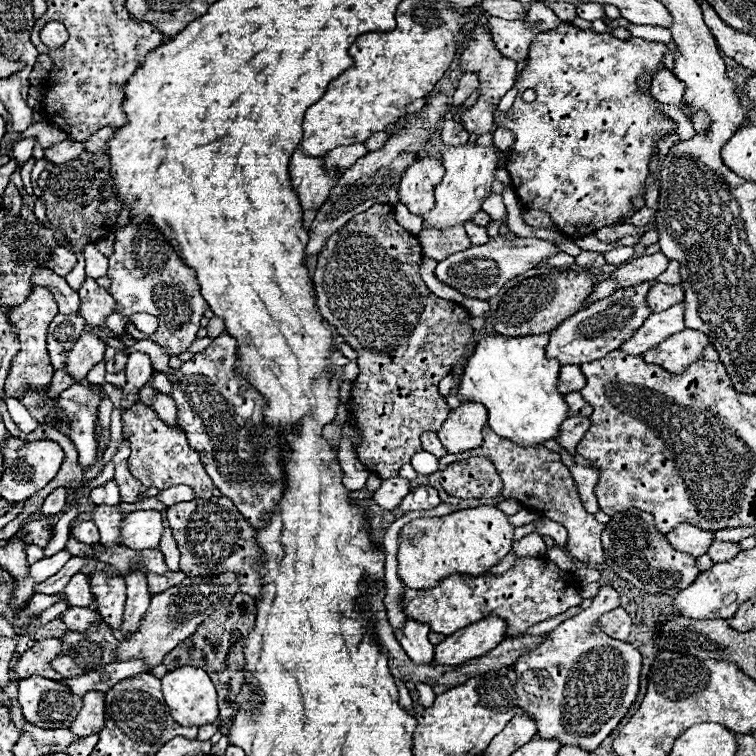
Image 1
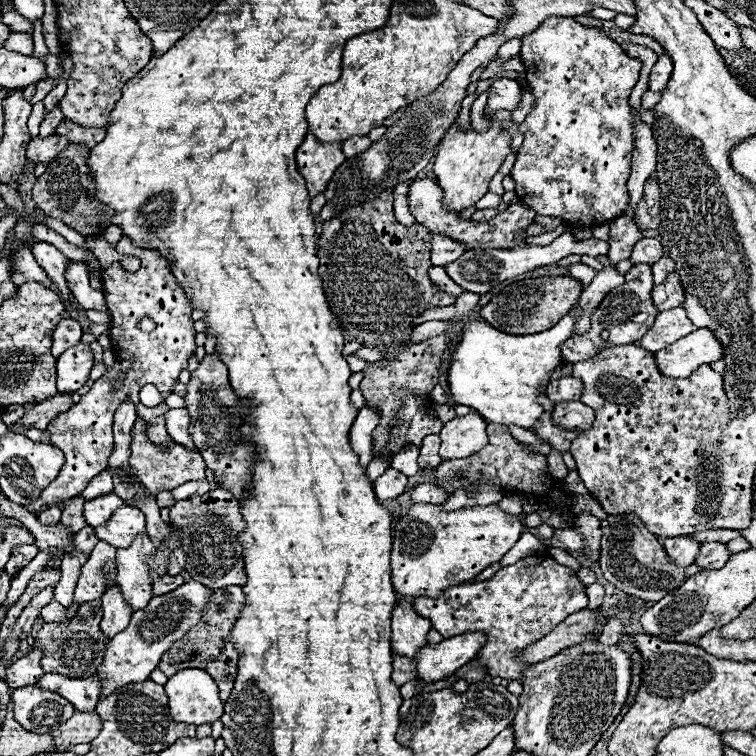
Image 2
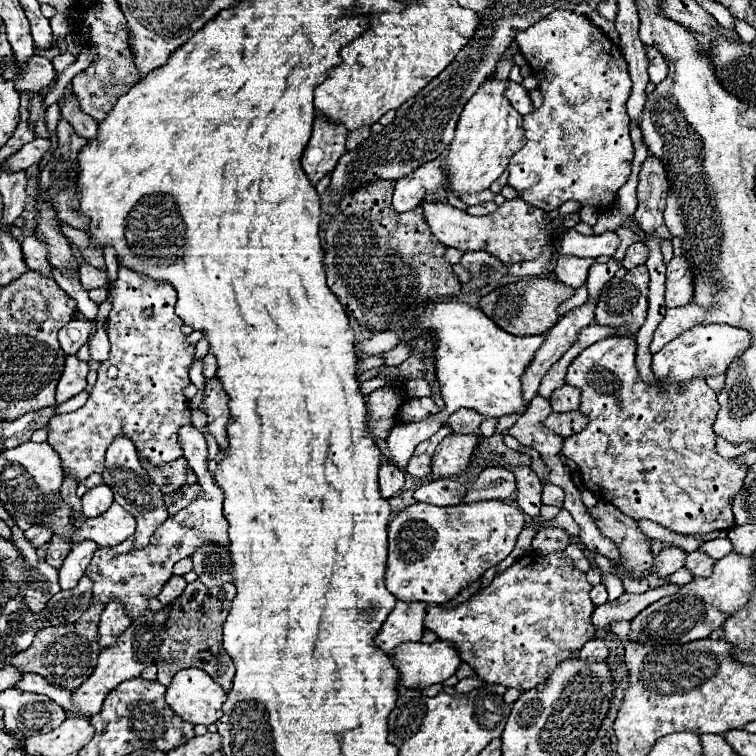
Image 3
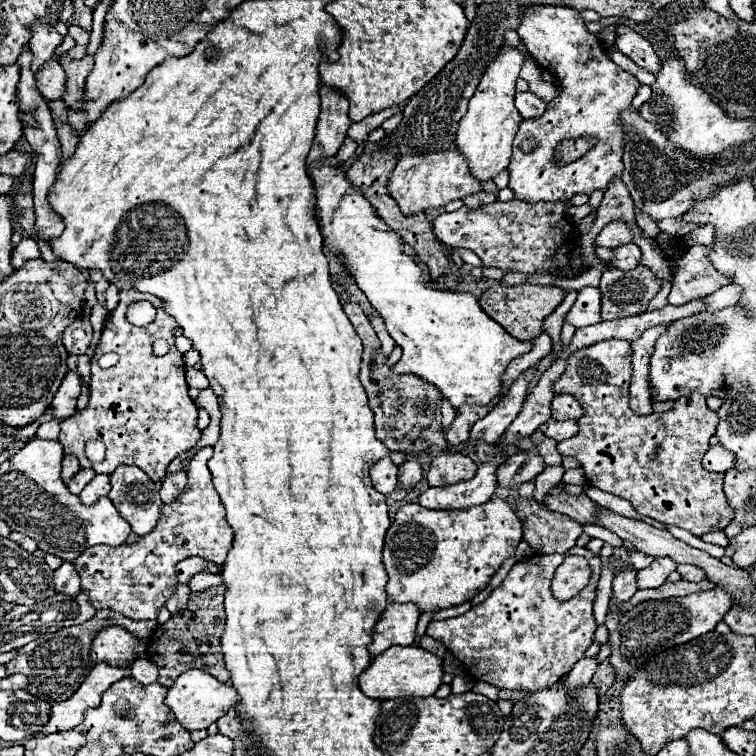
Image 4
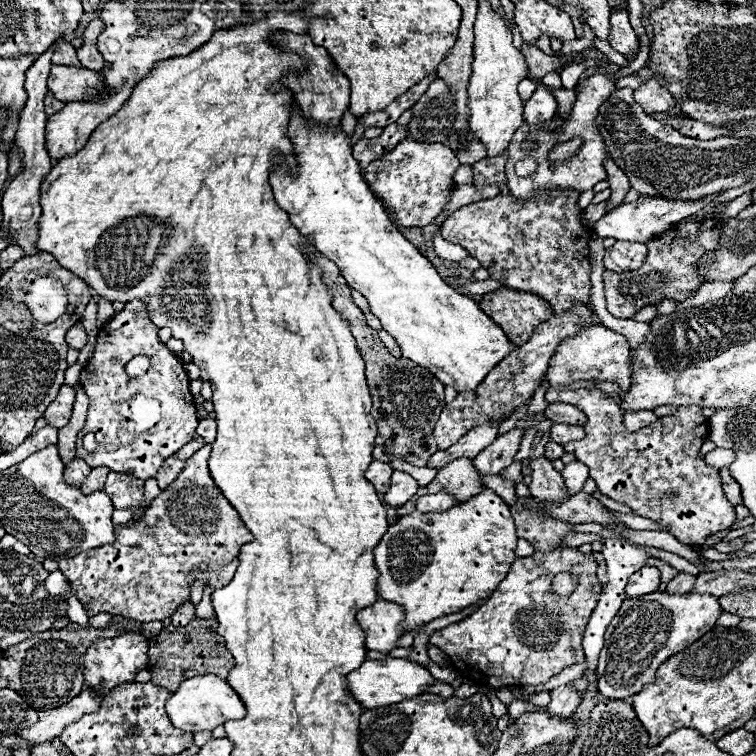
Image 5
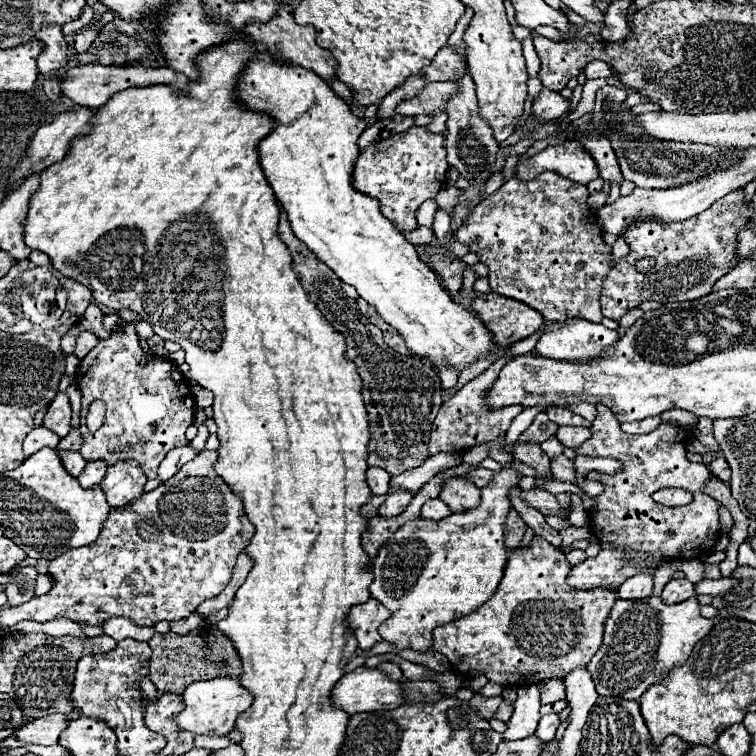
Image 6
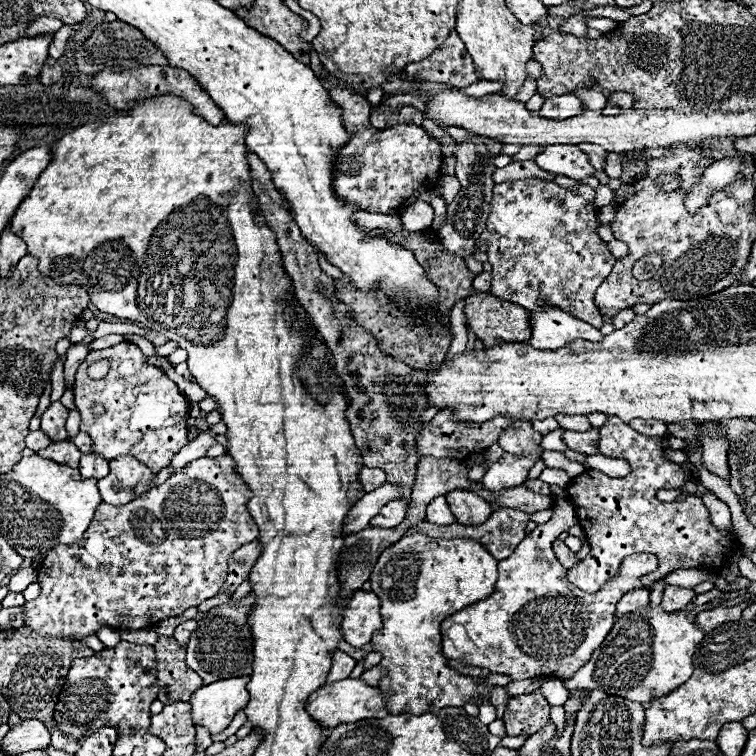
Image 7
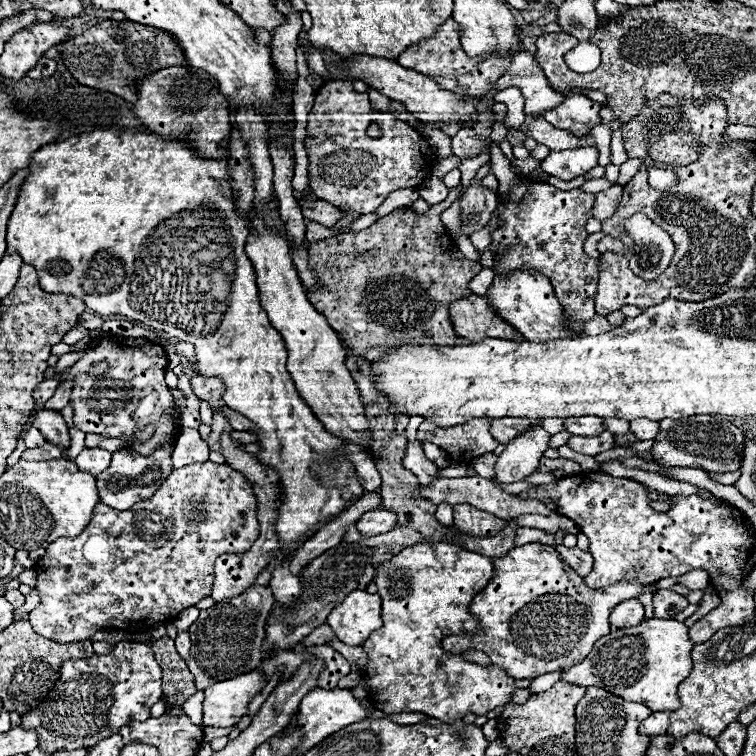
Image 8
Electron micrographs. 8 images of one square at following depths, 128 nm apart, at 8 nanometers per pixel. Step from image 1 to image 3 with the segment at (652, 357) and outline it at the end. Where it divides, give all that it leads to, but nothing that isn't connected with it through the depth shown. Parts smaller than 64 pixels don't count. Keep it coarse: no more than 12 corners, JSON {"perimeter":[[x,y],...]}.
{"perimeter":[[698,324],[652,358],[658,380],[728,372],[752,346],[744,328]]}

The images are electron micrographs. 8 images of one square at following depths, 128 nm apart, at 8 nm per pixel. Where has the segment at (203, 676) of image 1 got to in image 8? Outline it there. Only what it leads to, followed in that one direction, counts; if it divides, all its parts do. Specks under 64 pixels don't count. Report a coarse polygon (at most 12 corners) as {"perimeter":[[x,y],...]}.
{"perimeter":[[260,668],[206,688],[202,726],[232,728],[266,686]]}

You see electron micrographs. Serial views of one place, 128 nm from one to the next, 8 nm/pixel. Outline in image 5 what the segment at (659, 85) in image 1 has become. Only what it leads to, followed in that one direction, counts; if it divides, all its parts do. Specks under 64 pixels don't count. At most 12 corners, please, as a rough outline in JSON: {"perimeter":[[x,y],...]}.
{"perimeter":[[626,10],[610,16],[608,42],[620,54],[638,48],[636,34]]}

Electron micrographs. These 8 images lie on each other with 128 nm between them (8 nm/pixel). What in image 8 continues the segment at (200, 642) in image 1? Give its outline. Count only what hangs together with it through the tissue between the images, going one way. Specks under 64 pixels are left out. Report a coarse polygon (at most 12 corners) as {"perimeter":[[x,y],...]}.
{"perimeter":[[172,638],[154,640],[162,690],[174,706],[196,694],[194,676]]}

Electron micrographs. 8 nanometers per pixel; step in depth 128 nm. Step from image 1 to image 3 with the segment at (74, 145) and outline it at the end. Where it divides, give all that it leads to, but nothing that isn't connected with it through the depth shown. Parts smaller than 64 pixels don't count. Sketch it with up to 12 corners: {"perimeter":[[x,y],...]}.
{"perimeter":[[36,138],[6,158],[6,172],[20,172],[38,164],[52,142]]}

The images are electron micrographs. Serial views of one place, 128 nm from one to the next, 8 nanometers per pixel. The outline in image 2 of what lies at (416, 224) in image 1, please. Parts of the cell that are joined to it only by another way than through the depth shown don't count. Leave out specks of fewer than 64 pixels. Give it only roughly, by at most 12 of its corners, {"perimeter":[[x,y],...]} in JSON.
{"perimeter":[[408,186],[394,188],[394,214],[404,226],[416,224],[408,208]]}

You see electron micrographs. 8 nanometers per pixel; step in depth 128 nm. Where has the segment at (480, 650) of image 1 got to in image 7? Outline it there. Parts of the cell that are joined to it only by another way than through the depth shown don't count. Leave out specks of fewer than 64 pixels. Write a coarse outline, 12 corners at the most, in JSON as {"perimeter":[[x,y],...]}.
{"perimeter":[[360,678],[322,686],[306,712],[326,730],[384,718],[380,690]]}

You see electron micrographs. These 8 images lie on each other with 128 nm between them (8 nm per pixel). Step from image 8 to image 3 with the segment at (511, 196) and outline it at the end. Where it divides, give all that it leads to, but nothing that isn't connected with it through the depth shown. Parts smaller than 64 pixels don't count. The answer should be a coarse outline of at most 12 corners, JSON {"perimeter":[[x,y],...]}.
{"perimeter":[[514,198],[486,216],[422,202],[448,248],[502,264],[536,260],[556,236],[540,208]]}

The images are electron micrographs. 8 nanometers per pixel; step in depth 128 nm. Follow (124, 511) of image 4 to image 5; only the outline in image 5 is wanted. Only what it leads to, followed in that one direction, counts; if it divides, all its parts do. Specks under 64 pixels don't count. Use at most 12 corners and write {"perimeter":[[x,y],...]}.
{"perimeter":[[110,472],[104,490],[114,508],[142,500],[144,482],[128,472]]}

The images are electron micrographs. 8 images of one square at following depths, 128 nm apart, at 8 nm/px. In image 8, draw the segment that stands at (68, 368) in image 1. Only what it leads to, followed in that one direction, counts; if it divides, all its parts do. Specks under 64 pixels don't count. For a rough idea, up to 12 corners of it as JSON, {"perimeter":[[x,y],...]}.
{"perimeter":[[40,410],[34,426],[48,442],[70,446],[60,412]]}

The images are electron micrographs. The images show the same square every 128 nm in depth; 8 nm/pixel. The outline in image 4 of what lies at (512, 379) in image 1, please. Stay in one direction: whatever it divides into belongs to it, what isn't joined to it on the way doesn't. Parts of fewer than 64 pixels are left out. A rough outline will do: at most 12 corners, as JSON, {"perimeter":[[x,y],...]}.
{"perimeter":[[336,156],[312,162],[324,244],[454,408],[530,350],[446,296]]}

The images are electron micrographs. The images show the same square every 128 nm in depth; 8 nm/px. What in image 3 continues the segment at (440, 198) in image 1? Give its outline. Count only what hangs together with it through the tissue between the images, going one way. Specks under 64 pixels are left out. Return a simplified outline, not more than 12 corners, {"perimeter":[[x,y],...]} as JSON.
{"perimeter":[[490,76],[446,154],[450,186],[480,192],[524,144],[522,116]]}

